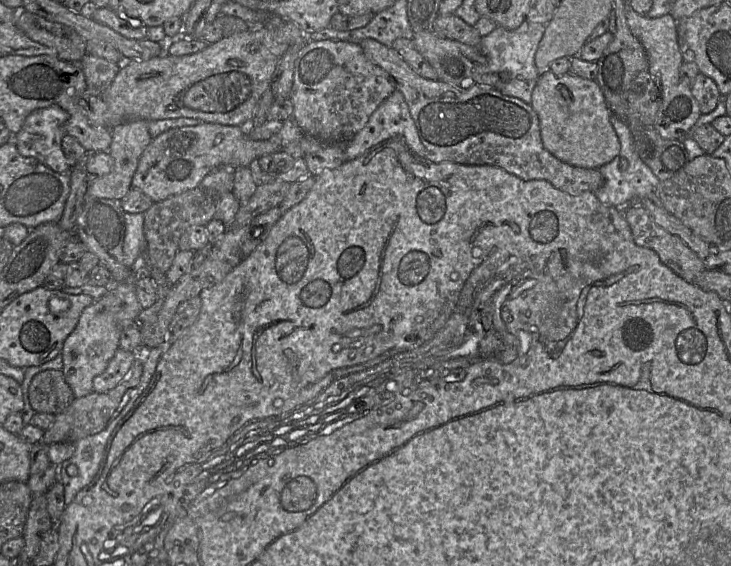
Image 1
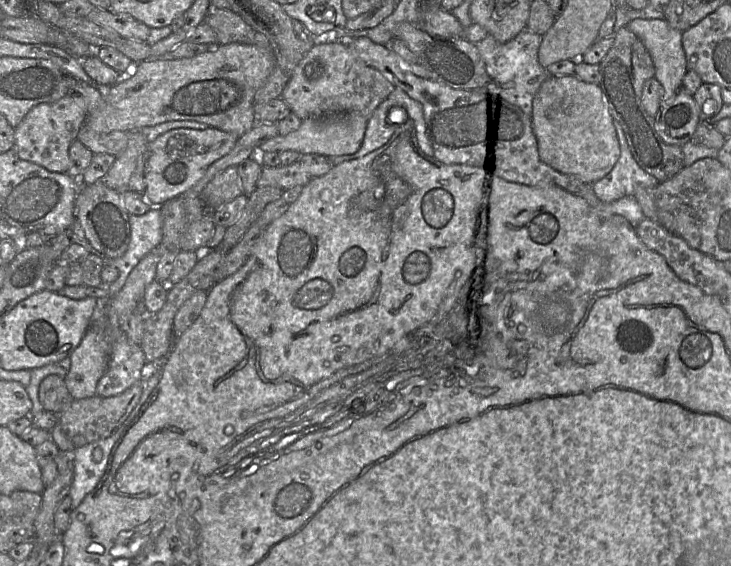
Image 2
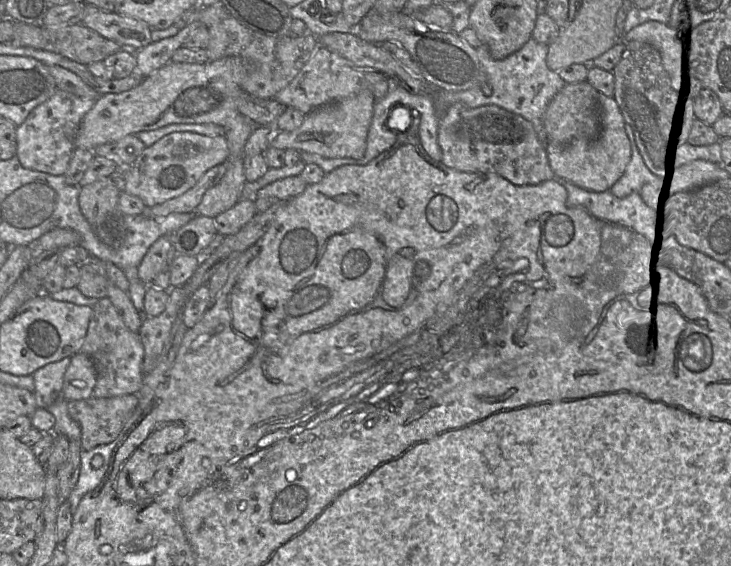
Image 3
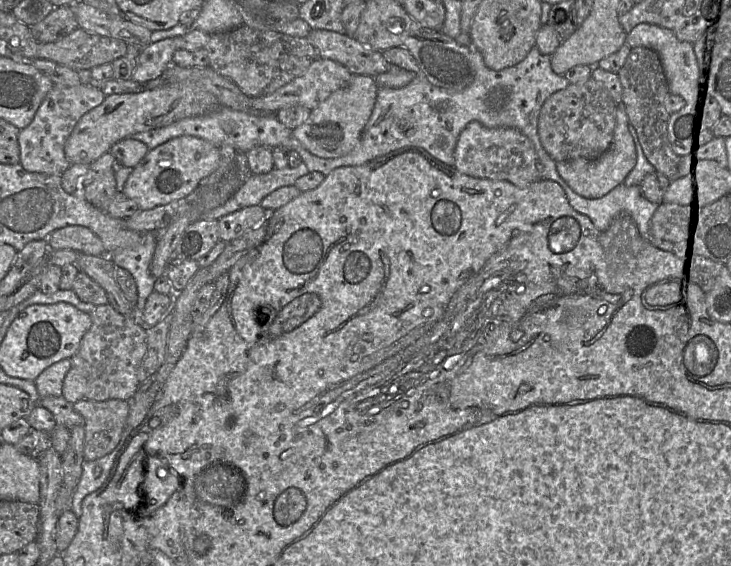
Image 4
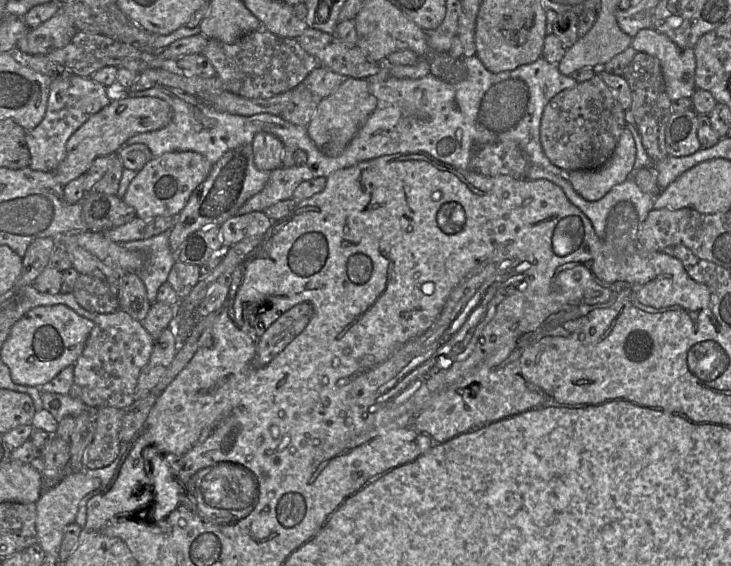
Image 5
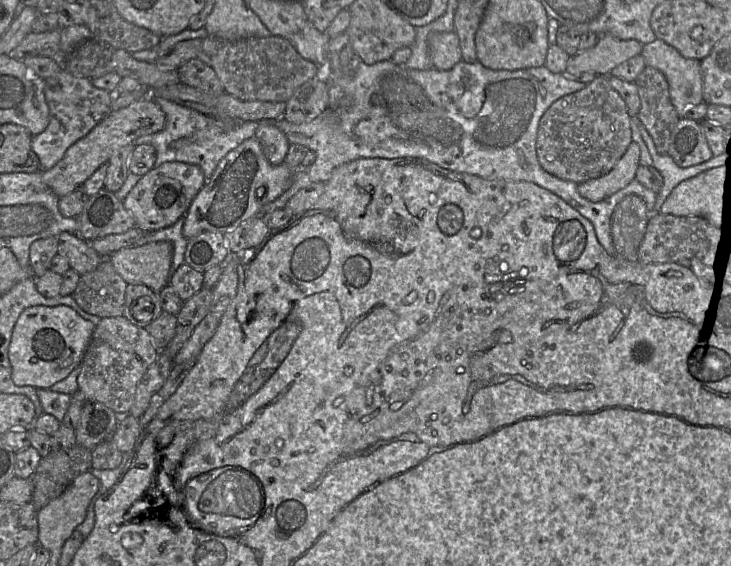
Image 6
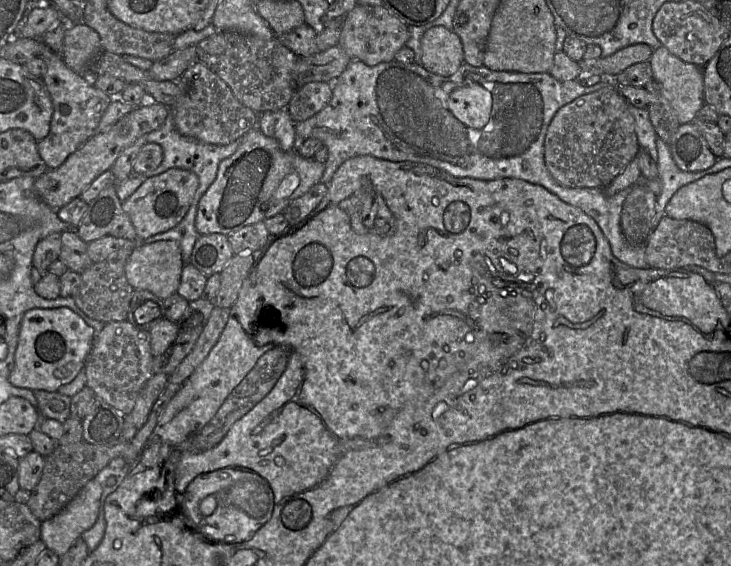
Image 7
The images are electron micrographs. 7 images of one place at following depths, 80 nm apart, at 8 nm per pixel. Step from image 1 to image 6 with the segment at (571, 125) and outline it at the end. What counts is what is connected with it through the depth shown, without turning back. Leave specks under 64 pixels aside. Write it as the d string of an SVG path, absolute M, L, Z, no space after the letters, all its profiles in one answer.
M632 141L625 154L610 172L601 177L578 183L578 192L591 202L599 202L608 198L635 179L639 160L639 146Z

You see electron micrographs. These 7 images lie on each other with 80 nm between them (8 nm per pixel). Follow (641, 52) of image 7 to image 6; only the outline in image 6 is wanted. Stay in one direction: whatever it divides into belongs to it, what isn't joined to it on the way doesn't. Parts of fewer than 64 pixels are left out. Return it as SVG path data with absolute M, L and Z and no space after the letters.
M601 35L594 47L570 56L563 75L576 81L584 72L608 76L616 66L641 55L642 48L643 44L636 40L620 40L612 35Z

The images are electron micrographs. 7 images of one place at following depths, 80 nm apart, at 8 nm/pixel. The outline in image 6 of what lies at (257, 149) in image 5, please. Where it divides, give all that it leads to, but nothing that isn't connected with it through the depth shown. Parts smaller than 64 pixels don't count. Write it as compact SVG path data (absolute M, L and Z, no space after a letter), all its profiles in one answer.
M261 120L254 135L262 146L267 160L273 165L284 162L290 143L274 120Z

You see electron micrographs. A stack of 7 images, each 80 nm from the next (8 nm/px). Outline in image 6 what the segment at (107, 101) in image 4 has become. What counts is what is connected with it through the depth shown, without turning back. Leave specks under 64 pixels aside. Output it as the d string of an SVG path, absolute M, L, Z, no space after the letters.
M143 98L125 108L111 111L85 137L71 145L63 158L50 170L42 172L43 182L58 196L63 197L82 184L110 157L141 136L157 133L166 125L166 115L154 100Z

